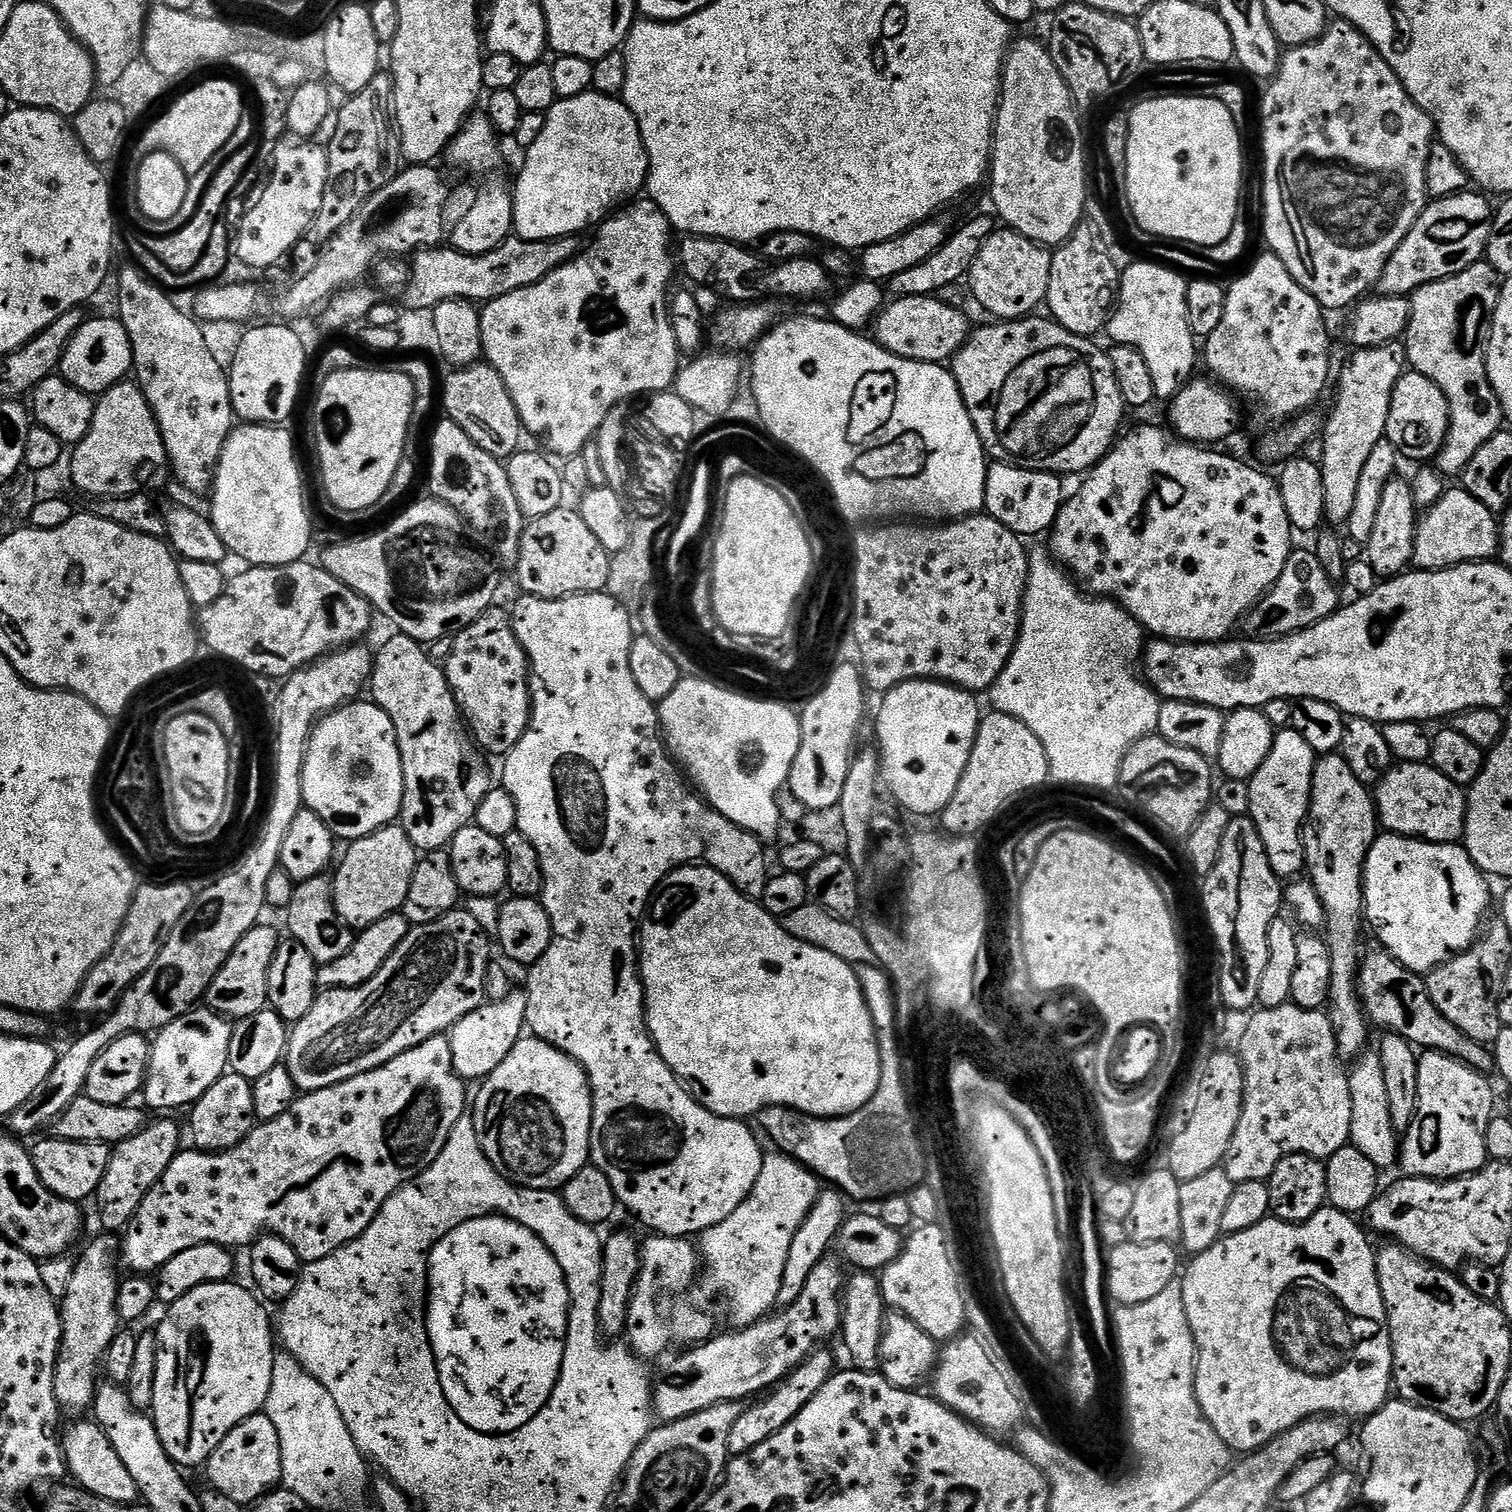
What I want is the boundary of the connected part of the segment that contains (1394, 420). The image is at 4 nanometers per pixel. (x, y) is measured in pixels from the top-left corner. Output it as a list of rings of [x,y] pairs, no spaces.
[[[1405,371],[1394,386],[1390,402],[1390,418],[1386,438],[1394,445],[1397,453],[1408,460],[1416,462],[1431,461],[1442,450],[1448,433],[1448,403],[1430,378],[1420,372]]]

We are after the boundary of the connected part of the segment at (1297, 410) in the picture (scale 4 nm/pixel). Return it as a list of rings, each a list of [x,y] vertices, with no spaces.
[[[1265,254],[1260,256],[1248,268],[1245,276],[1240,276],[1231,285],[1226,288],[1228,297],[1226,298],[1226,314],[1222,318],[1222,322],[1218,325],[1218,330],[1214,330],[1214,334],[1210,334],[1202,344],[1202,360],[1208,363],[1208,368],[1213,372],[1211,375],[1215,377],[1221,385],[1227,386],[1229,389],[1235,390],[1237,393],[1245,392],[1254,403],[1260,407],[1260,412],[1268,420],[1276,420],[1275,422],[1287,422],[1306,412],[1315,409],[1317,406],[1316,399],[1324,392],[1324,387],[1328,384],[1328,328],[1324,325],[1325,309],[1321,308],[1319,302],[1313,298],[1306,290],[1302,290],[1302,286],[1298,286],[1298,282],[1294,282],[1294,278],[1290,274],[1290,270],[1286,270],[1286,266],[1282,266],[1282,262],[1277,256]]]

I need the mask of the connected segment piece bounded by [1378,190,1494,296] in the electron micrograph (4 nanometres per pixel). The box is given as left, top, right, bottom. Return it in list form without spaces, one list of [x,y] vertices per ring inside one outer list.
[[[1465,190],[1425,204],[1410,234],[1406,234],[1398,250],[1390,254],[1390,262],[1386,262],[1386,268],[1382,270],[1379,295],[1408,296],[1430,282],[1450,278],[1471,264],[1481,263],[1488,251],[1494,215],[1493,205],[1488,205],[1487,199],[1489,197],[1479,191]]]

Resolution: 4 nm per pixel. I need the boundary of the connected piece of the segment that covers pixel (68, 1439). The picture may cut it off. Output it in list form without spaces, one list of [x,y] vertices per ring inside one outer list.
[[[80,1418],[77,1424],[72,1424],[63,1429],[62,1443],[64,1445],[64,1463],[75,1483],[85,1492],[93,1496],[109,1500],[115,1504],[134,1504],[141,1499],[140,1492],[135,1486],[134,1479],[118,1458],[114,1446],[109,1438],[95,1422],[88,1418]]]

